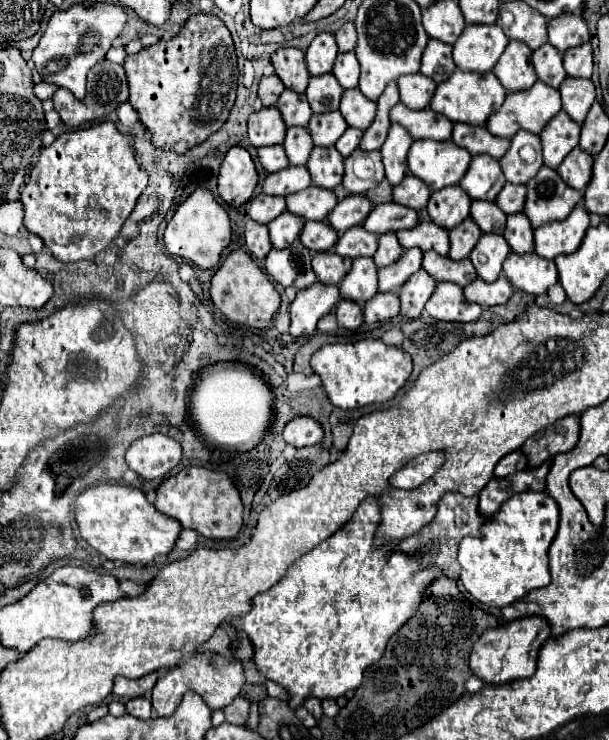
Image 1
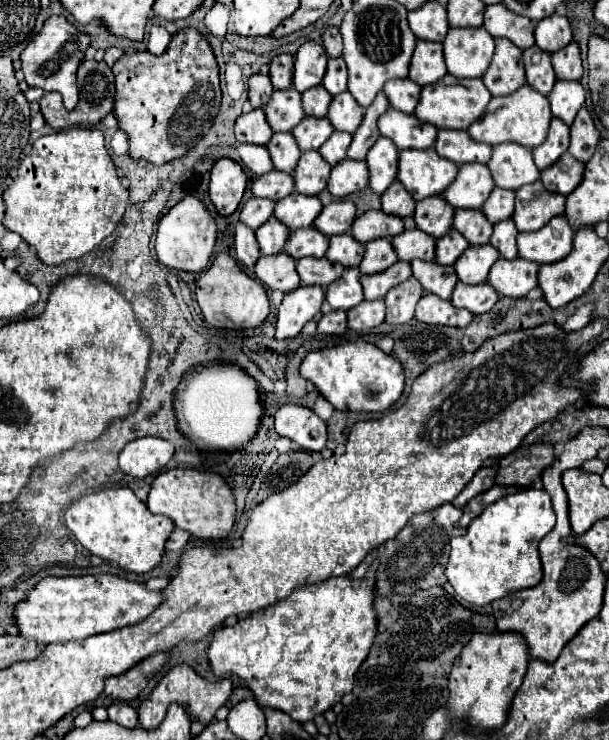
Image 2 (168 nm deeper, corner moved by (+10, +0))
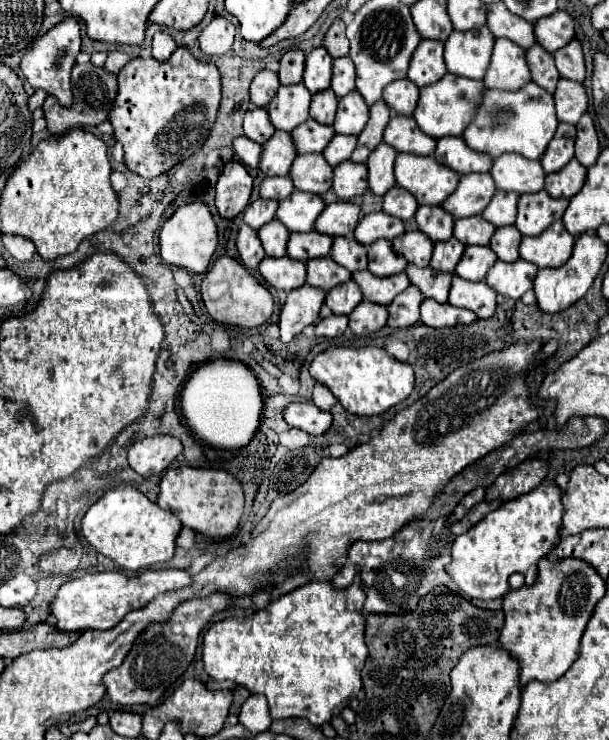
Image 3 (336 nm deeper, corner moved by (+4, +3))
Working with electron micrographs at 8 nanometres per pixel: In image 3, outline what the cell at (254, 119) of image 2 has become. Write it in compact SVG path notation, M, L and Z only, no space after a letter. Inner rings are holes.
M252 109L244 115L244 135L256 143L266 143L274 135L274 125L270 123L266 109Z

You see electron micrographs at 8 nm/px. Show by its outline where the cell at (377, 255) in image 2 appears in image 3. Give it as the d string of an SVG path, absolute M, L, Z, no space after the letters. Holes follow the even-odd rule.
M380 239L368 247L368 271L376 277L390 277L406 269L406 259L400 257L390 241Z

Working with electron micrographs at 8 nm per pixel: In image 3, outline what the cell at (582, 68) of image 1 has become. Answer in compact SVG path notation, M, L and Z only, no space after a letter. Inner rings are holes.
M572 39L566 47L556 51L554 59L556 59L556 69L564 79L572 79L578 83L584 81L586 69L584 69L584 55L578 39Z

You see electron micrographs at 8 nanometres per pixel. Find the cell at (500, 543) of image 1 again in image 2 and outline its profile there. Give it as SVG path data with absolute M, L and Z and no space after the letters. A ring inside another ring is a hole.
M540 488L508 494L472 520L464 536L452 538L446 578L456 594L476 606L486 606L510 592L532 588L542 580L538 542L554 528L556 516L550 496Z

